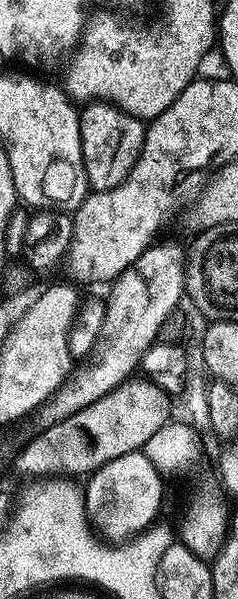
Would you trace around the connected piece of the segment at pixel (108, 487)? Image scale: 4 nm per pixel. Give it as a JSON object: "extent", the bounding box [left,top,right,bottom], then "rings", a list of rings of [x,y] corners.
{"extent":[84,451,164,540],"rings":[[[145,451],[136,453],[125,453],[124,456],[117,457],[116,460],[108,461],[95,470],[87,479],[84,486],[86,495],[86,511],[93,525],[110,540],[126,540],[135,534],[142,533],[153,522],[162,504],[162,492],[164,490],[162,482],[163,475],[159,473],[155,465],[148,460]]]}

